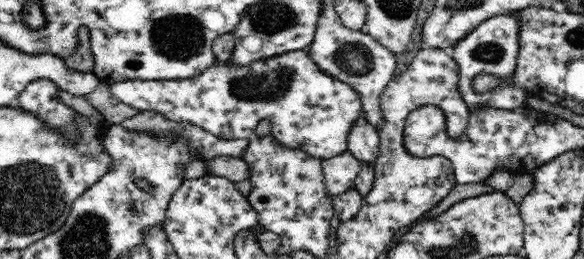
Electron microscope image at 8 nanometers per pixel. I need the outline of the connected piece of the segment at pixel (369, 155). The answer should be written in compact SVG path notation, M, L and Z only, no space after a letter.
M364 115L356 119L348 133L347 149L360 164L374 165L380 151L378 129Z

